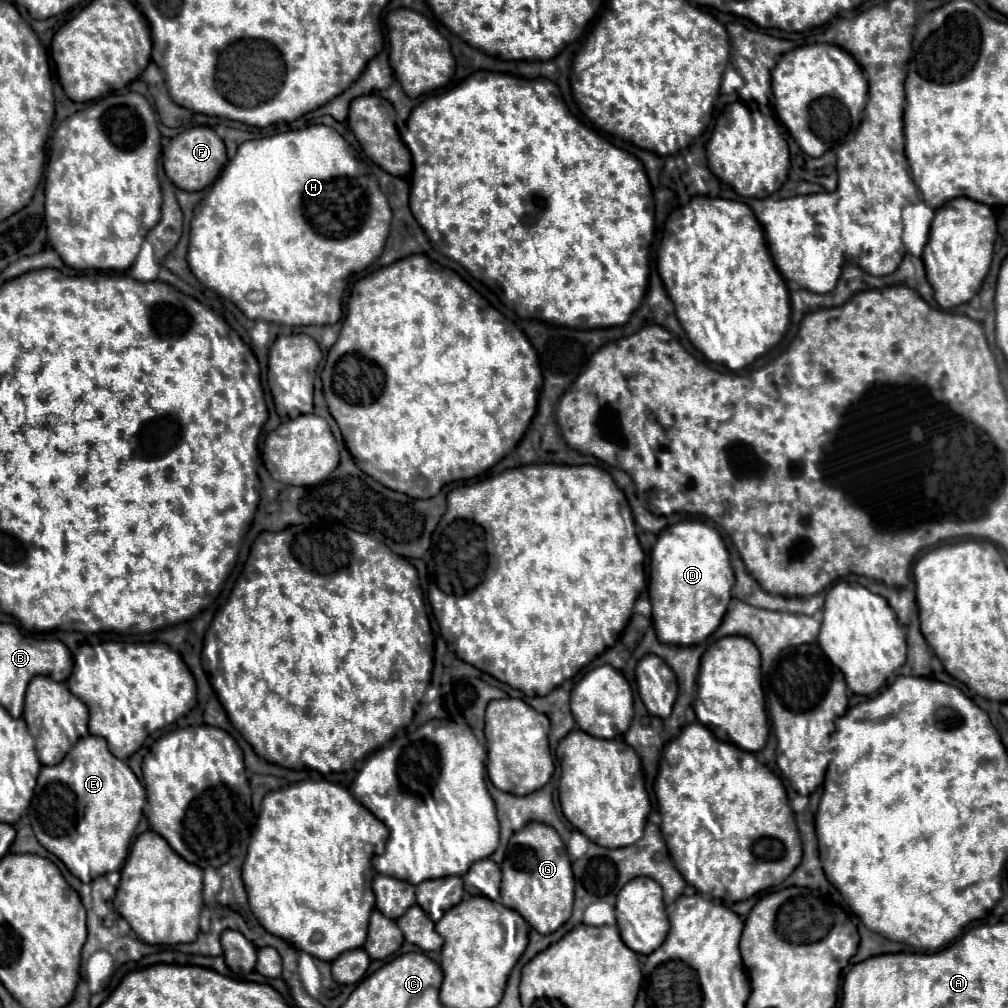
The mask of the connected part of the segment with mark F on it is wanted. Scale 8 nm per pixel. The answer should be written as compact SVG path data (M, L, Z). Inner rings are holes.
M195 126L195 128L189 128L189 130L177 134L162 153L162 164L163 168L165 168L165 174L171 178L171 182L177 188L187 190L187 192L203 190L209 184L213 184L215 178L219 176L219 172L223 170L225 162L227 162L225 144L215 134L215 130L209 128L209 126Z

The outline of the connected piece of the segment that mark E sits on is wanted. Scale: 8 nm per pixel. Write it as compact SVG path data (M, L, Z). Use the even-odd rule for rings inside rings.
M85 736L69 750L69 754L59 764L41 768L27 816L41 846L55 854L75 878L79 878L81 882L91 882L97 876L121 870L129 852L131 836L141 820L143 806L145 788L141 786L133 770L127 766L127 762L115 758L109 752L105 738Z

